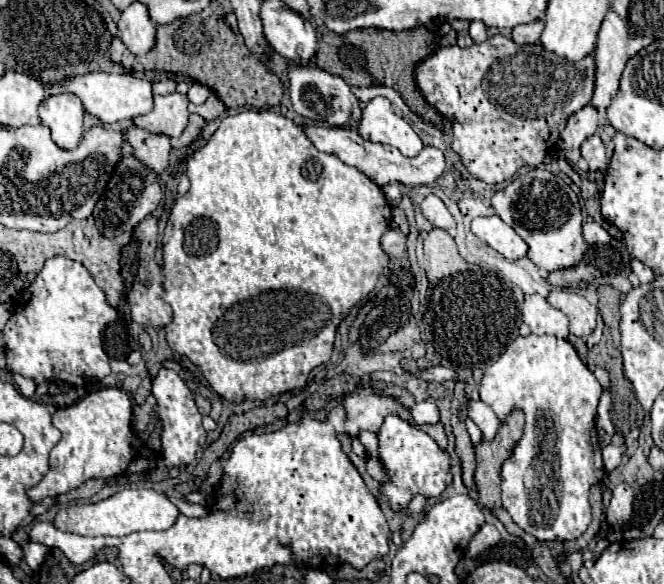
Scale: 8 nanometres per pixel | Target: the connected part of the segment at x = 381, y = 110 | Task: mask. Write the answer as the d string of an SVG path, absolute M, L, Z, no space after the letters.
M384 97L372 99L362 109L358 133L372 143L388 143L396 147L404 157L416 157L424 149L416 131L392 109L392 103L388 103Z

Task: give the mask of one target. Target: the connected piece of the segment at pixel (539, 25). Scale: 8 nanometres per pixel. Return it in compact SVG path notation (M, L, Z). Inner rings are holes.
M534 21L534 23L526 23L526 25L516 25L512 29L512 39L520 45L524 43L538 43L540 35L542 35L544 23L542 21Z

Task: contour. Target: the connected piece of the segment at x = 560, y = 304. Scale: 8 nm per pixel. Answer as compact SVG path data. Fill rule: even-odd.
M554 289L548 295L548 303L560 311L564 311L564 315L570 319L570 333L576 337L582 335L590 335L596 327L596 319L598 319L598 307L592 305L586 297L568 291L568 289Z

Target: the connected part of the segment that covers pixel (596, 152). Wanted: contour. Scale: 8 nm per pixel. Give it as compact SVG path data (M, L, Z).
M598 133L592 135L592 137L588 137L582 143L582 157L588 161L590 171L606 171L610 155L608 155L602 139L598 137Z

